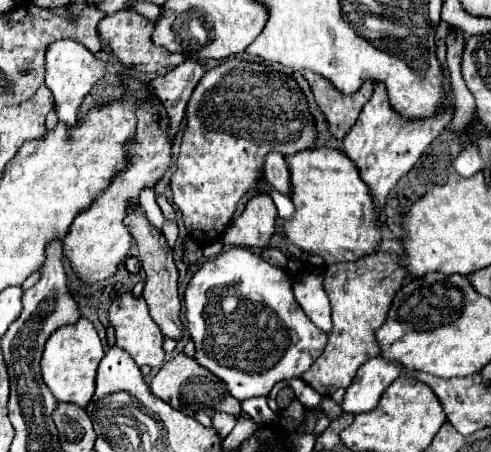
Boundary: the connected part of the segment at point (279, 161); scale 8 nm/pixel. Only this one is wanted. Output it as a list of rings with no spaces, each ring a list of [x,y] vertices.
[[[268,153],[266,155],[266,163],[264,163],[264,175],[266,181],[278,189],[282,195],[290,197],[292,193],[292,185],[290,185],[290,169],[284,161],[284,155],[280,153]]]

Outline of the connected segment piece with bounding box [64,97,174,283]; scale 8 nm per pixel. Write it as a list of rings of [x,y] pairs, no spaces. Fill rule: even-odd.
[[[160,99],[138,101],[136,105],[138,129],[134,141],[126,143],[126,167],[116,173],[110,185],[92,201],[92,205],[76,215],[70,225],[68,235],[64,237],[64,257],[70,259],[76,275],[84,283],[96,283],[114,275],[118,265],[128,259],[128,251],[132,247],[132,233],[126,227],[124,219],[130,207],[138,207],[138,197],[142,189],[154,189],[162,175],[168,171],[172,163],[172,133],[170,133],[170,117]]]

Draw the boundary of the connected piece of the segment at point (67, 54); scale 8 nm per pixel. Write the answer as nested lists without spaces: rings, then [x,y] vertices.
[[[62,39],[48,47],[46,51],[46,85],[54,95],[54,109],[58,115],[58,121],[74,127],[78,123],[78,109],[84,99],[84,95],[90,91],[90,87],[106,73],[104,61],[96,59],[84,45]]]

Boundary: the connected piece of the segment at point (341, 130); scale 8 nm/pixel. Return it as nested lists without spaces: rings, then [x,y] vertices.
[[[306,69],[304,77],[312,85],[316,103],[322,109],[322,113],[326,115],[332,135],[336,139],[344,139],[346,133],[356,123],[364,103],[372,97],[374,81],[368,81],[366,85],[362,85],[362,89],[358,89],[358,93],[346,95],[346,93],[338,93],[338,89],[334,89],[334,85],[330,85],[330,81],[326,81],[326,77],[318,77],[318,73],[310,73]]]

